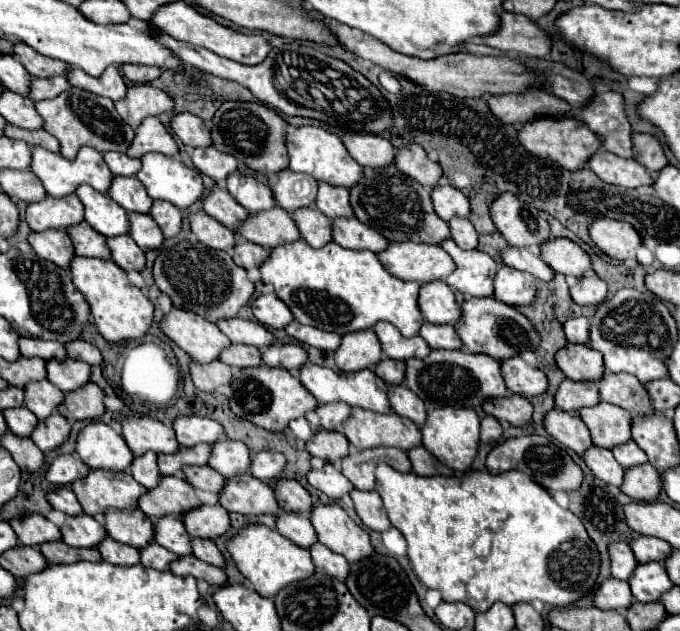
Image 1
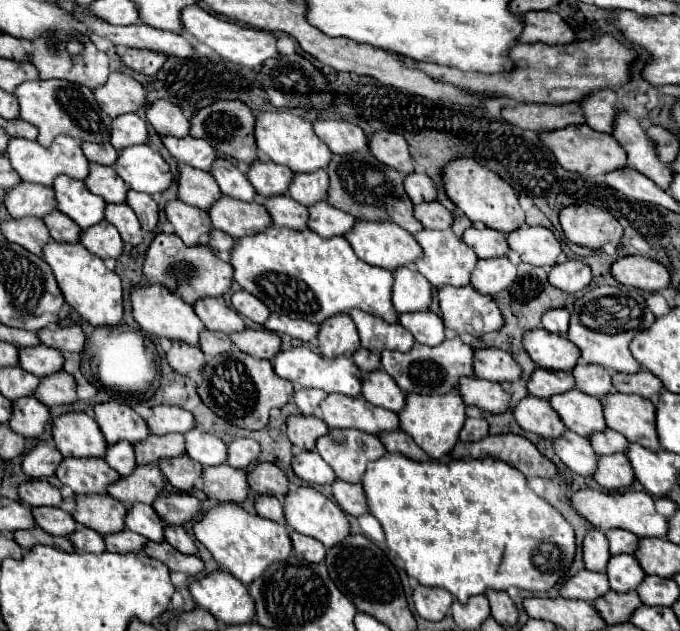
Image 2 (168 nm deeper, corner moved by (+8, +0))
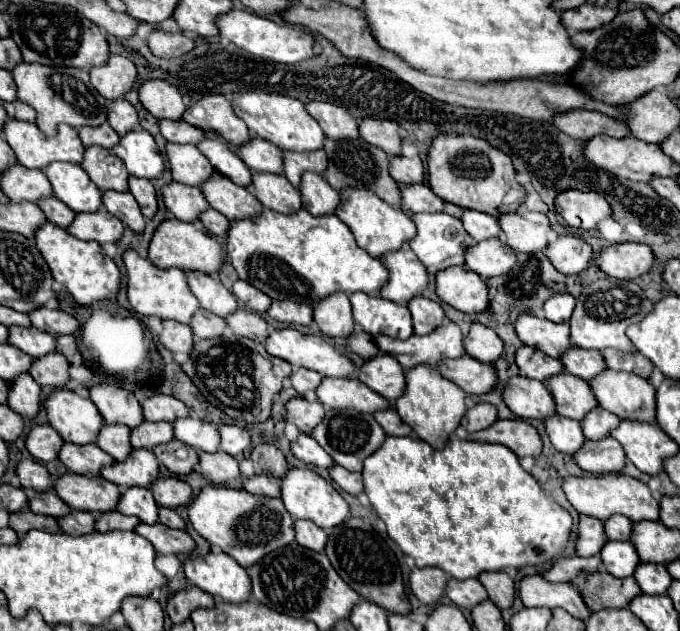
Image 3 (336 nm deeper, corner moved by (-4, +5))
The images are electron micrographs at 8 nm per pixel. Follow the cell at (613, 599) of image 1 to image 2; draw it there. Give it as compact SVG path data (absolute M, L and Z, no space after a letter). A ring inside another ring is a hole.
M582 569L576 575L568 577L562 585L560 585L560 595L566 599L584 599L584 601L592 601L600 595L608 593L608 577L604 573L596 573L596 571L588 571Z

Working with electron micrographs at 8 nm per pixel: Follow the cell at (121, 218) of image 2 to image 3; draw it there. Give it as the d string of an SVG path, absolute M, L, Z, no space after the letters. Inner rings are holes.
M104 192L104 208L120 218L130 230L134 232L144 232L146 228L146 222L144 222L144 216L140 214L140 206L136 206L136 200L132 198L132 194L128 192Z

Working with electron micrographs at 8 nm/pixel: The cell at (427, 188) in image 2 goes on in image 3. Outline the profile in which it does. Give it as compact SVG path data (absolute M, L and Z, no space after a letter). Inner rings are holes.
M396 156L396 158L390 158L390 160L392 160L392 166L390 166L392 178L398 184L424 184L426 168L424 168L424 164L418 156L414 156L414 158Z

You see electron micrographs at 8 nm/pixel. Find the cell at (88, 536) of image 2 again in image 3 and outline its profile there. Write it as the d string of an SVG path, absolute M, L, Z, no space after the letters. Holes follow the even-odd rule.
M72 510L68 516L60 518L58 524L62 528L62 532L70 534L70 536L86 536L86 534L94 534L94 514L90 512L80 512L80 510Z

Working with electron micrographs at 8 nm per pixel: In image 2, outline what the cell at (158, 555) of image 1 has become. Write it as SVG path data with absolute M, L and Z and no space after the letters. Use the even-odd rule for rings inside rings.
M122 529L118 533L110 533L104 535L104 543L106 543L106 551L114 551L114 553L130 553L130 551L142 551L144 545L144 537L136 535L134 531Z

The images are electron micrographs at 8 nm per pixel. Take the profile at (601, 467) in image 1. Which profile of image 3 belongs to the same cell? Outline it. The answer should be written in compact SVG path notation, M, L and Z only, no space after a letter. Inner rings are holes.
M560 414L544 420L546 424L546 432L550 436L550 442L554 444L556 450L564 452L564 454L576 454L576 450L580 450L580 446L584 446L586 438L582 432L580 422L576 420L568 420Z

